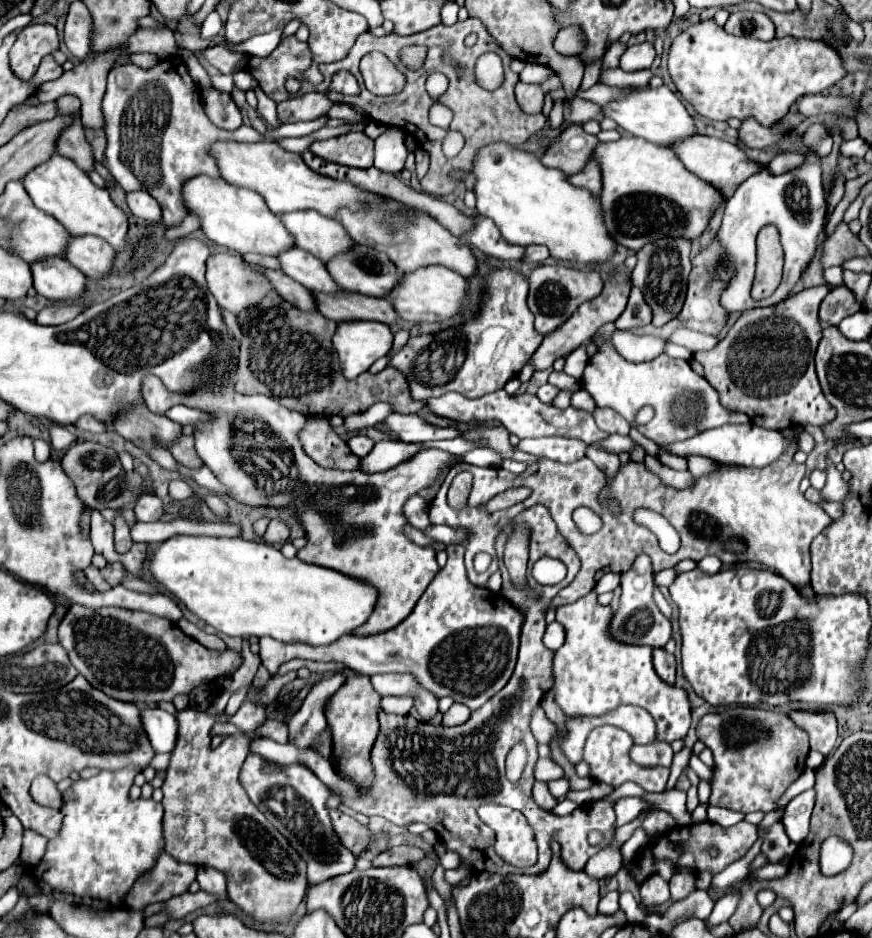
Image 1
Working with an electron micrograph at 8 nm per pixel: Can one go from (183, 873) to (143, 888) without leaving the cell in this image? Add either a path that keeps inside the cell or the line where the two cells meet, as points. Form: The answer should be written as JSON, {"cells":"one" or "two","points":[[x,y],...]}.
{"cells":"one","points":[[167,879]]}

